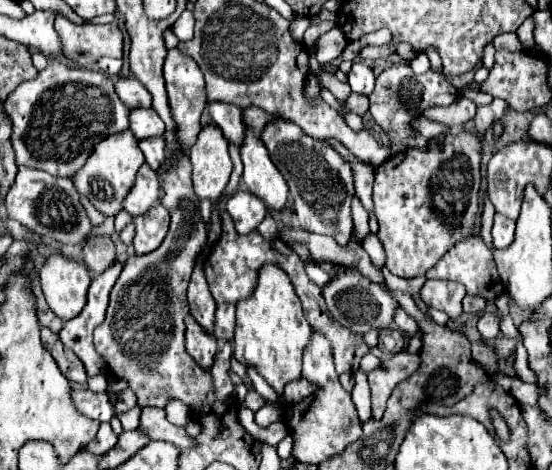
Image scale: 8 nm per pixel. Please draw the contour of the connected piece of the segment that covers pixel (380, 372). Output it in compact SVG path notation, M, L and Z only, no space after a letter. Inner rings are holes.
M400 352L384 360L380 368L368 374L368 384L372 390L372 416L376 420L382 418L392 390L398 386L398 382L404 382L406 378L410 378L410 374L416 372L418 364L420 364L418 354Z

